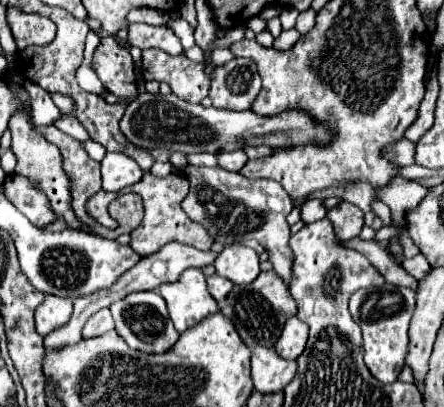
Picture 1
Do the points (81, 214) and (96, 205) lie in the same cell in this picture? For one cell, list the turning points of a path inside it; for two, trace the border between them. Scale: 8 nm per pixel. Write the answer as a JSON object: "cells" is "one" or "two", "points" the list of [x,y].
{"cells":"two","points":[[102,189],[87,200],[85,210],[102,227],[115,230],[118,225]]}

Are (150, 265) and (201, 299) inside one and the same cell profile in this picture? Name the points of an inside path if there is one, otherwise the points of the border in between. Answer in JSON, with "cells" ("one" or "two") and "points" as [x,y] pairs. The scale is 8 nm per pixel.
{"cells":"two","points":[[157,290],[163,284],[177,282],[181,274],[189,268],[202,269]]}

